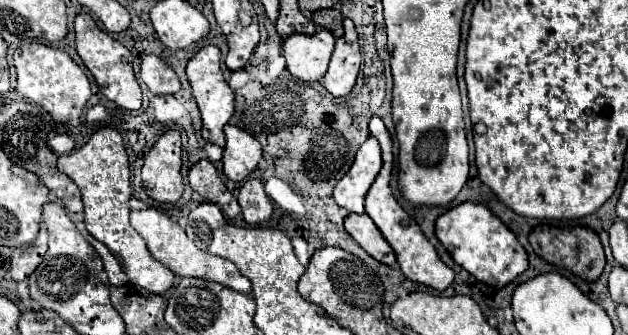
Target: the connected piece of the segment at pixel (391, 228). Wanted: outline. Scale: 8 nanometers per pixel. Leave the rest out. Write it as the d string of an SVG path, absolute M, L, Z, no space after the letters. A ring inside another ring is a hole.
M372 116L372 120L370 120L370 134L382 146L382 160L384 160L384 164L382 164L382 170L380 170L378 178L374 180L374 184L370 186L370 190L366 194L366 214L374 220L374 224L378 226L378 230L386 236L386 240L394 248L396 260L398 260L404 276L410 278L410 280L414 280L414 282L426 284L426 286L442 292L442 290L446 290L454 282L454 270L448 268L440 260L436 248L422 234L422 230L416 224L416 220L396 202L396 198L394 198L394 194L390 190L390 178L392 178L392 168L394 168L394 154L392 154L392 138L390 138L390 134L388 134L382 118Z

